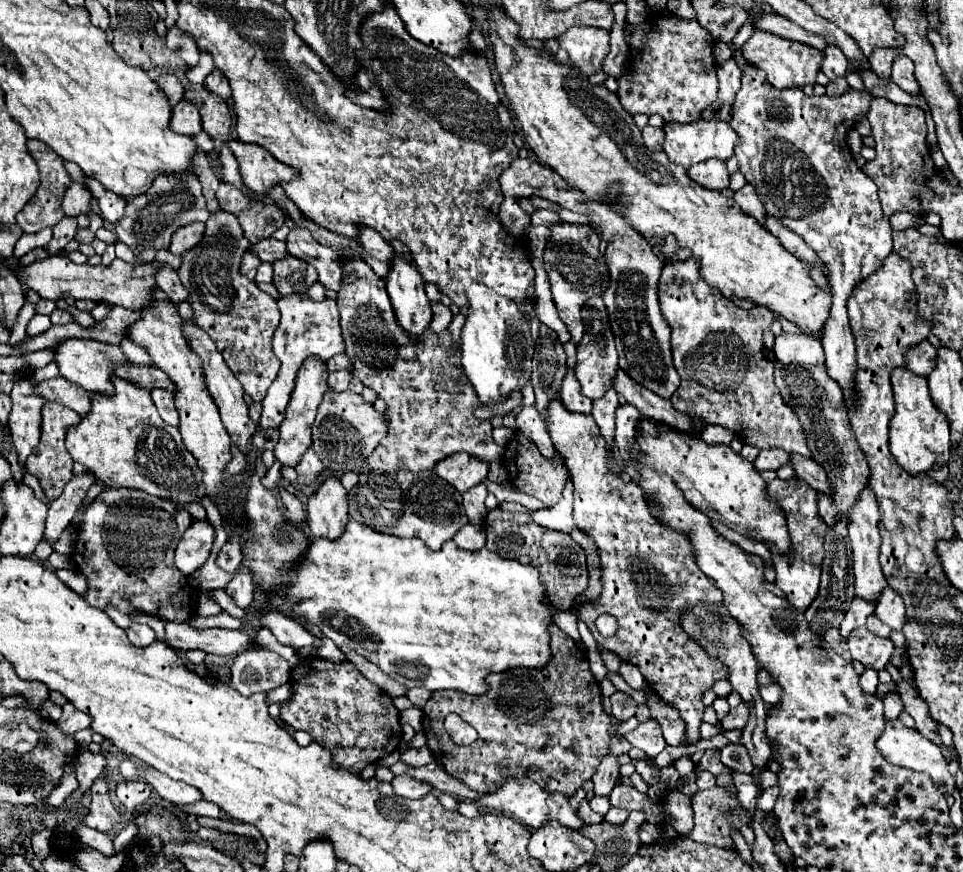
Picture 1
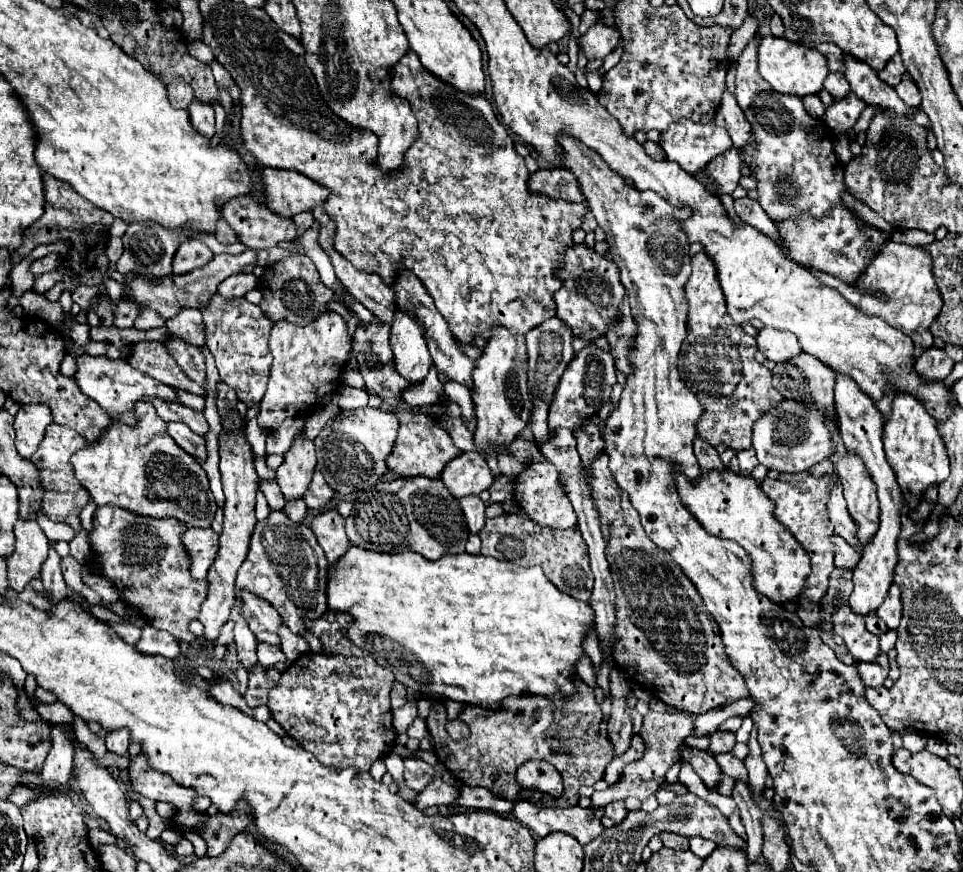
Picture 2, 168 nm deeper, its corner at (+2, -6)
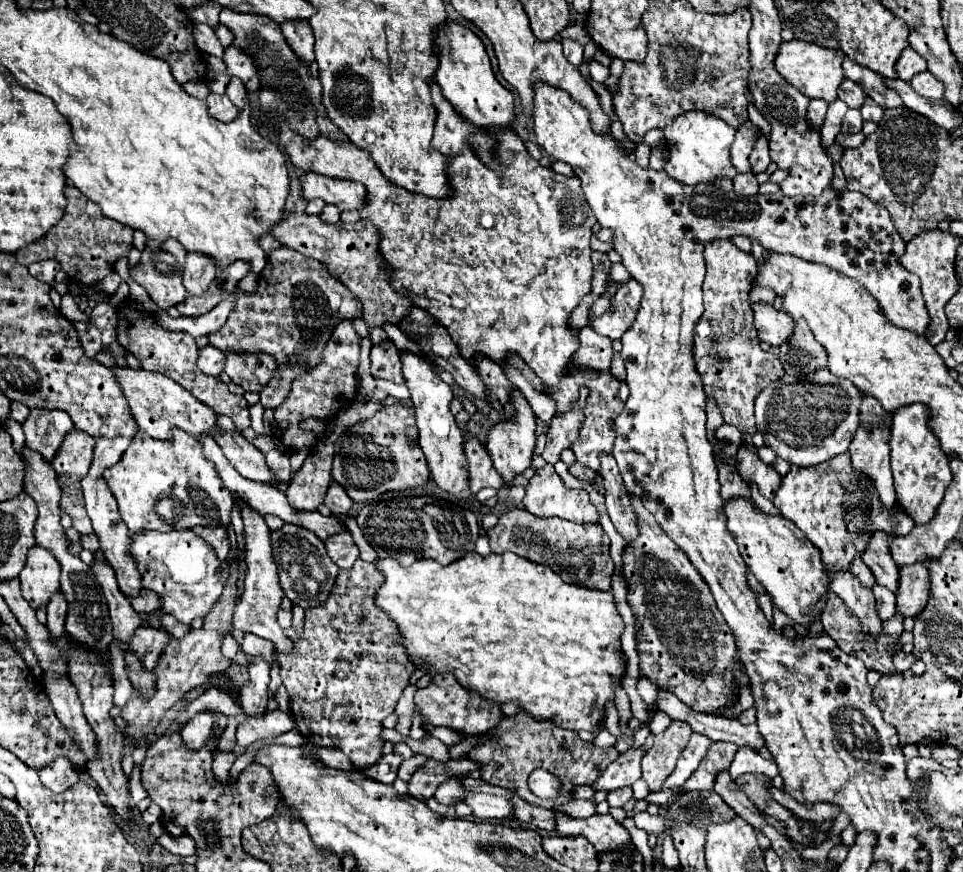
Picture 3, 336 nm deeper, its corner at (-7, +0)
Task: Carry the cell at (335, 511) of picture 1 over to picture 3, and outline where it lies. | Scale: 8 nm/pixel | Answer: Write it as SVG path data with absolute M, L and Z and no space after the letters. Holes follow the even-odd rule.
M346 527L340 533L330 535L326 539L326 549L328 549L328 555L334 559L334 563L338 563L340 569L350 569L354 561L358 559L358 547Z

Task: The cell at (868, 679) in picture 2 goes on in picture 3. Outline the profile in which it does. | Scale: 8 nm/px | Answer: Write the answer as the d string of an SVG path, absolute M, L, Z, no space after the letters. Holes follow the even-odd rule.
M898 651L898 653L892 657L892 663L894 663L894 667L896 667L896 671L898 671L898 673L906 671L914 661L916 661L916 659L914 659L914 655L904 653L904 651Z

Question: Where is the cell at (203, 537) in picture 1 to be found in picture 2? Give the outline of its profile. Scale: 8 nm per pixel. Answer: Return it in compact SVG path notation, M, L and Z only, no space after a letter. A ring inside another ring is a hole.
M191 527L183 533L183 545L191 557L191 575L205 579L219 549L219 535L213 529Z

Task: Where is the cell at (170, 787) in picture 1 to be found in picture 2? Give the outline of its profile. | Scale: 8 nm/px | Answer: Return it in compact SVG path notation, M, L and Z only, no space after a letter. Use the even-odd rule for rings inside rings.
M117 729L117 733L107 733L107 749L117 755L127 755L129 729Z

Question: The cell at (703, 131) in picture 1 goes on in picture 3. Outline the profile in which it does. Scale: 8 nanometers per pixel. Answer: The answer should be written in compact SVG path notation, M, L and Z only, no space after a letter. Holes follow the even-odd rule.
M686 111L672 125L664 127L666 147L670 151L670 159L664 171L678 179L680 183L714 183L718 177L734 177L734 167L730 163L730 145L734 141L736 129L730 127L726 121L704 113L704 111Z

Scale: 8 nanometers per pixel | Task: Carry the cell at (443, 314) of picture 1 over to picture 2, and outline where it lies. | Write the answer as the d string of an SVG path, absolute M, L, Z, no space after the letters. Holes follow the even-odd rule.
M431 367L429 375L417 383L417 385L411 385L405 389L405 393L401 393L401 399L409 405L433 405L433 403L443 403L445 393L443 393L443 387L439 383L439 377L437 377L437 371L435 367Z

